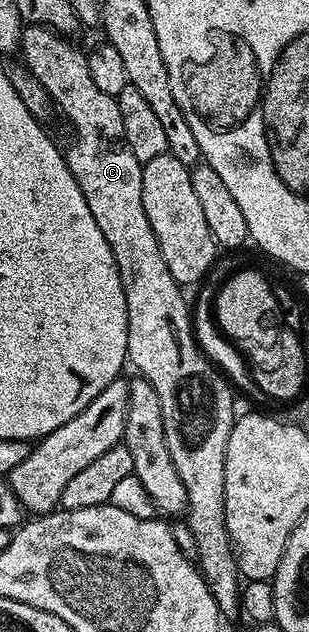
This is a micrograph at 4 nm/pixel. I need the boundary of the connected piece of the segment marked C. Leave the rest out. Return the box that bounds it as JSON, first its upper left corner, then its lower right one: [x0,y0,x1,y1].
[20,25,242,616]

